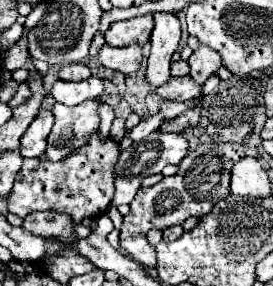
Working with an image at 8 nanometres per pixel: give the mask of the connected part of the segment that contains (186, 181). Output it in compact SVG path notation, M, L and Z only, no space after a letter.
M233 142L199 144L193 152L189 152L181 160L179 174L171 178L163 178L159 184L141 188L137 192L137 196L131 202L131 212L123 216L121 248L143 266L155 268L157 263L155 248L145 238L149 228L169 228L183 224L183 220L189 216L197 216L197 218L205 216L217 200L229 194L229 168L233 162L241 160L243 156L245 156L243 146Z

